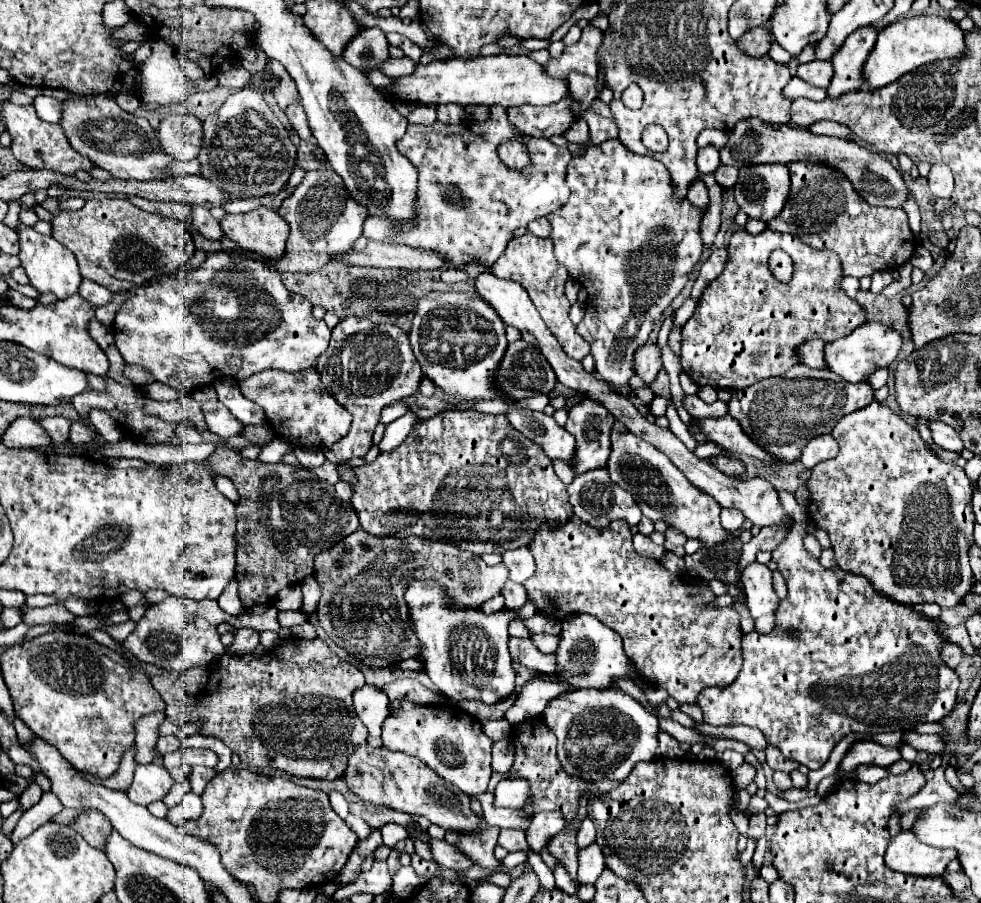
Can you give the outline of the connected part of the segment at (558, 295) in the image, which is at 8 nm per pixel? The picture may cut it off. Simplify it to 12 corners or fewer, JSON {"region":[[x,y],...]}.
{"region":[[512,238],[492,274],[526,288],[572,358],[590,352],[568,318],[568,272],[550,238]]}

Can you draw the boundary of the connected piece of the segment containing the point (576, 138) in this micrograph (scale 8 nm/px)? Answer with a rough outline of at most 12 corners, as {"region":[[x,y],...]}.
{"region":[[576,120],[566,140],[586,144],[588,124],[586,120]]}

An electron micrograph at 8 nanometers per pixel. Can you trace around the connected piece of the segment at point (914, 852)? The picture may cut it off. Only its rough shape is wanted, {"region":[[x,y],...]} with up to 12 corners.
{"region":[[910,830],[894,836],[888,868],[924,878],[942,876],[954,850],[918,842]]}

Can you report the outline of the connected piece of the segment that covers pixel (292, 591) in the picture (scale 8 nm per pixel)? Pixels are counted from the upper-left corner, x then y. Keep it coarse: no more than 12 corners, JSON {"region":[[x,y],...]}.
{"region":[[300,584],[278,592],[278,610],[300,610]]}

